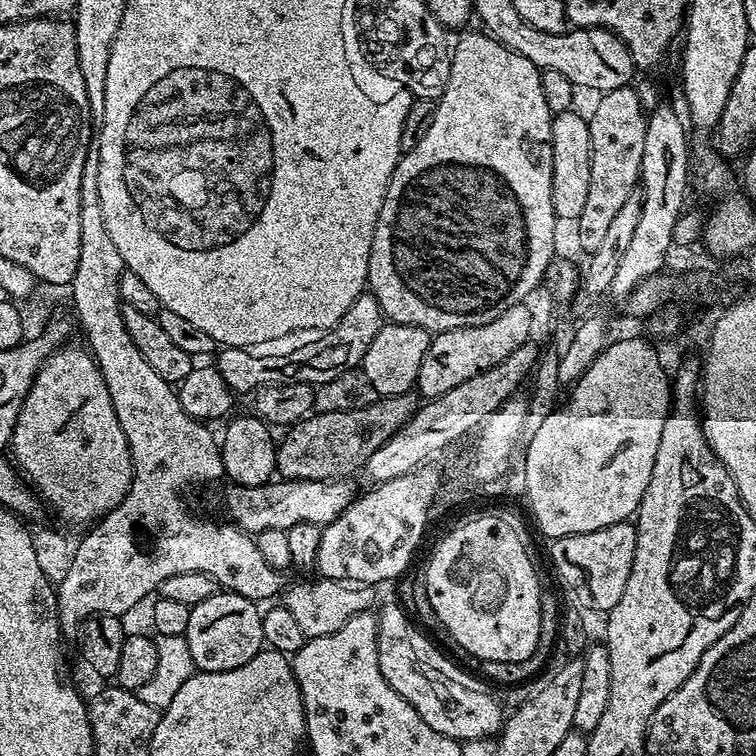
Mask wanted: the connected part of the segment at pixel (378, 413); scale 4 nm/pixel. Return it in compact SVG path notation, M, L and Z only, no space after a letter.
M408 394L385 396L362 409L336 413L316 412L299 420L283 433L284 441L282 439L279 441L276 450L276 472L286 480L339 480L351 477L353 475L351 472L359 473L370 458L370 454L374 454L412 417L418 407L417 401L412 401L412 398Z

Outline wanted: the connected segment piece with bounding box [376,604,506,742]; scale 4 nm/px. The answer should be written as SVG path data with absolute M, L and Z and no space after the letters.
M388 604L376 616L378 666L382 670L382 678L386 678L386 682L390 682L390 686L394 686L394 690L398 690L398 694L402 694L402 698L406 698L406 702L422 714L422 722L426 722L430 730L438 730L438 734L446 734L452 740L461 742L495 737L506 719L505 713L500 713L499 702L486 689L480 688L481 681L475 675L437 651L429 637L418 630L413 617L405 609L404 612L396 604Z

